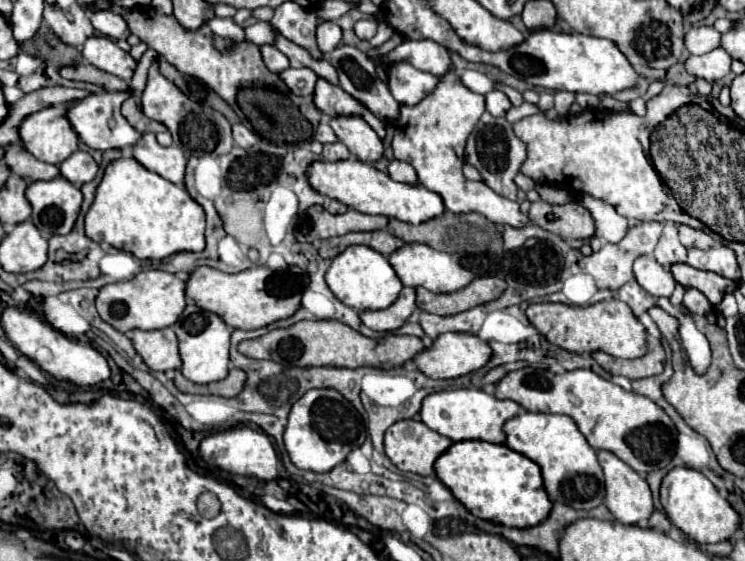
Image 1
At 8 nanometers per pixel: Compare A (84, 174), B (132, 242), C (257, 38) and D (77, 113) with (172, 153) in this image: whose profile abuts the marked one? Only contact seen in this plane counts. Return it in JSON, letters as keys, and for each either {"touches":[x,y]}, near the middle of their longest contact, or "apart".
{"A":"apart","B":{"touches":[154,171]},"C":"apart","D":{"touches":[136,143]}}

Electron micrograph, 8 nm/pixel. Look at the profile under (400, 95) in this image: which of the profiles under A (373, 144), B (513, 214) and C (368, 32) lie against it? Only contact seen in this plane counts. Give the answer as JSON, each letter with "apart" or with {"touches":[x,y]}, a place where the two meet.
{"A":"apart","B":{"touches":[423,97]},"C":"apart"}

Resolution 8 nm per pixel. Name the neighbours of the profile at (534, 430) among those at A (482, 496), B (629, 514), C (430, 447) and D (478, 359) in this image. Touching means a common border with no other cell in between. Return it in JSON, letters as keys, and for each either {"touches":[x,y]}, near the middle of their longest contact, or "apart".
{"A":{"touches":[537,464]},"B":{"touches":[603,474]},"C":"apart","D":"apart"}

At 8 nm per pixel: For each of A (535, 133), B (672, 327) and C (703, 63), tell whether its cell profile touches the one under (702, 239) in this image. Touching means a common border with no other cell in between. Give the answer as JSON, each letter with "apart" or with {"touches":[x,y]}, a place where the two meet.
{"A":{"touches":[690,226]},"B":"apart","C":"apart"}

